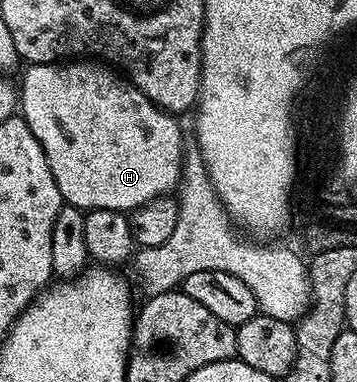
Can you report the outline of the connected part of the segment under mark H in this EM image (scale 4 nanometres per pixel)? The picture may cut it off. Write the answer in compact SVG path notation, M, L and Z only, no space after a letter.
M57 61L54 63L34 63L27 68L24 80L18 83L18 107L26 125L30 125L30 133L38 137L38 145L42 145L42 153L46 153L46 161L50 165L50 173L54 173L54 181L58 185L58 193L70 207L79 207L87 213L94 209L114 209L131 213L136 208L152 199L168 197L180 186L180 172L184 170L184 135L176 124L177 116L162 110L157 103L151 103L123 74L117 73L111 66L100 61Z

